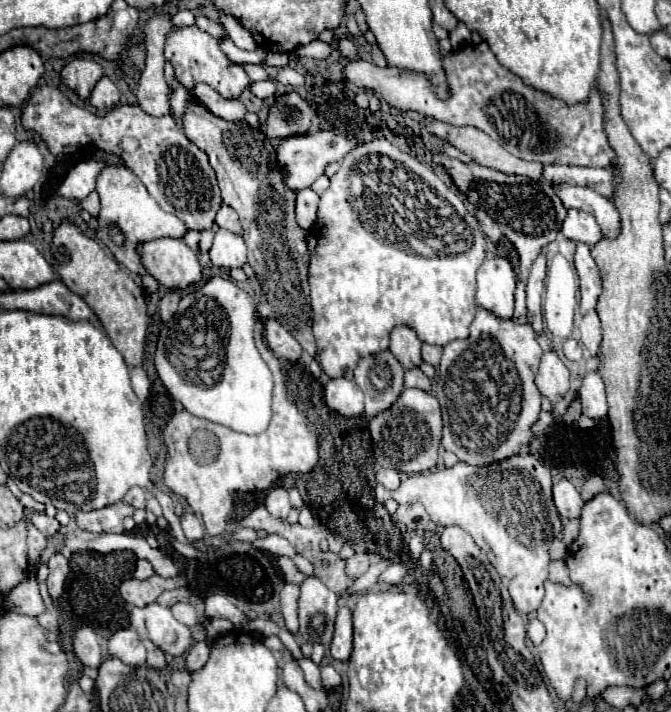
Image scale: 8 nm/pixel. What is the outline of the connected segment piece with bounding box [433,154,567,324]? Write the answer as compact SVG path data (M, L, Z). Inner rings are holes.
M433 156L435 162L439 162L441 166L449 168L453 182L457 184L457 188L467 196L467 200L479 208L483 208L501 228L501 232L515 244L519 258L521 258L521 266L519 266L519 280L517 280L517 304L515 304L515 314L513 314L513 322L517 324L525 324L527 322L527 308L525 308L525 286L527 286L527 276L531 270L533 260L537 258L537 254L541 252L541 248L545 248L549 242L553 242L561 230L561 222L567 214L565 206L561 204L561 200L555 196L555 192L551 190L551 186L545 180L531 180L525 176L515 176L515 174L503 174L497 172L493 168L485 168L479 164L467 166L461 164L457 160L443 156Z

